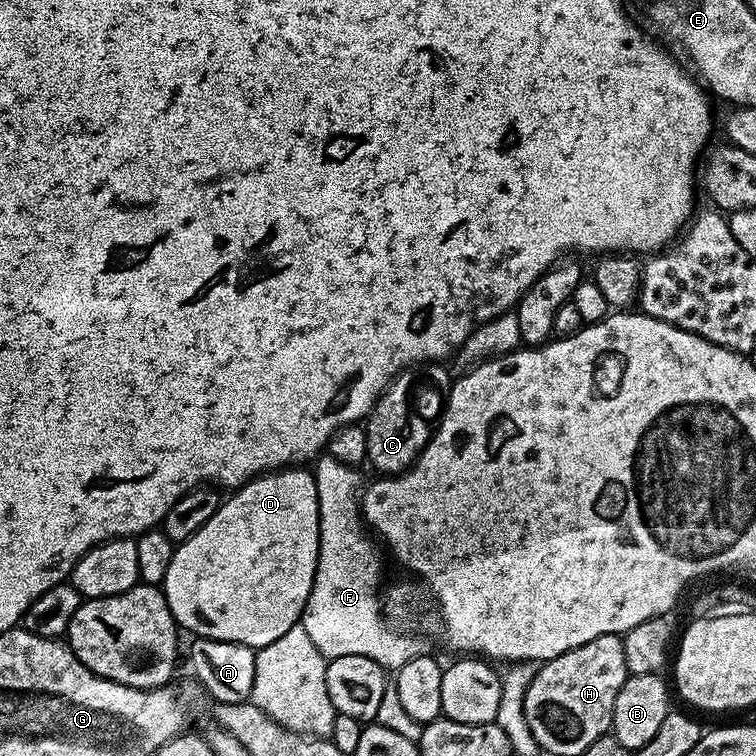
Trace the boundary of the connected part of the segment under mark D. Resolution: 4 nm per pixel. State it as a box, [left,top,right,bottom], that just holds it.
[163,466,320,649]

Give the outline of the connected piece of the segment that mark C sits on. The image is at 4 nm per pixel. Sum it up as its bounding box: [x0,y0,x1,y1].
[362,370,433,476]

